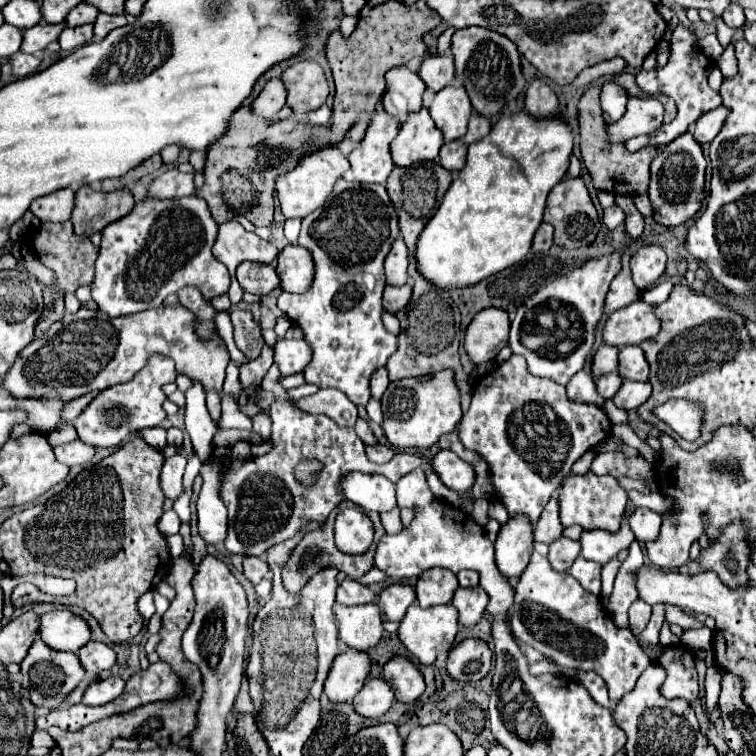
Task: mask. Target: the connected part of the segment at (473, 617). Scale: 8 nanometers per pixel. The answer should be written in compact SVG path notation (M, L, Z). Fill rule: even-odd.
M475 585L475 587L469 587L469 589L459 587L455 591L455 597L453 597L451 603L459 611L459 623L471 627L485 613L487 603L489 603L489 595L485 593L485 589L481 589L481 585Z

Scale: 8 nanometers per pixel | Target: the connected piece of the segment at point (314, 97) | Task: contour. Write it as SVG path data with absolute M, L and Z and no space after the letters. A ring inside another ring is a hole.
M297 61L287 67L281 75L287 89L287 105L295 115L309 115L311 111L325 105L329 95L329 85L325 71L315 61Z

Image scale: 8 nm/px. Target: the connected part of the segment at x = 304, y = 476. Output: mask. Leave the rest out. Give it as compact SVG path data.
M301 461L297 465L296 478L304 486L310 486L314 483L316 474L321 470L319 461Z

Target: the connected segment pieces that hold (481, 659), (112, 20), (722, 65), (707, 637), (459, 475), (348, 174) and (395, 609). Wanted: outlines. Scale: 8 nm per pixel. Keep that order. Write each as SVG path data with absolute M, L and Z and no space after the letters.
M465 639L449 651L447 673L457 681L479 681L489 673L491 657L483 639Z
M99 13L97 21L95 21L95 41L101 41L109 31L113 31L113 29L117 29L121 25L127 25L125 15L105 15L105 13Z
M730 43L721 54L721 57L715 61L716 65L722 71L724 78L730 78L736 75L737 68L737 59L734 53L734 46Z
M703 627L703 629L685 629L681 641L685 645L691 645L693 649L705 649L705 645L713 643L713 633L707 627Z
M439 451L433 457L433 469L437 471L439 479L457 493L465 493L473 487L473 467L467 461L461 461L453 451Z
M385 109L375 111L361 145L349 153L351 167L343 173L343 177L347 181L359 183L385 183L387 175L393 169L389 145L397 137L397 133L397 119L389 117Z
M393 583L385 587L379 595L379 607L381 607L381 619L383 621L401 621L407 607L415 603L413 587L403 583Z

